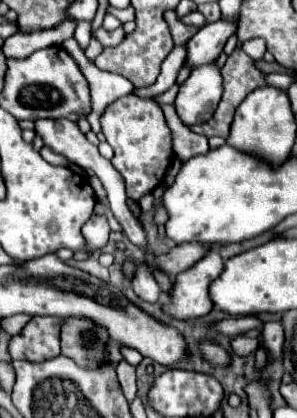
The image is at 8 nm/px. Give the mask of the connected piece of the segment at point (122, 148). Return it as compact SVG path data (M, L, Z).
M137 95L121 97L107 105L107 109L103 111L101 129L107 143L115 151L111 163L125 179L127 197L139 201L145 193L153 191L163 181L165 171L173 159L171 131L165 125L165 115L161 107L155 101L141 99Z

